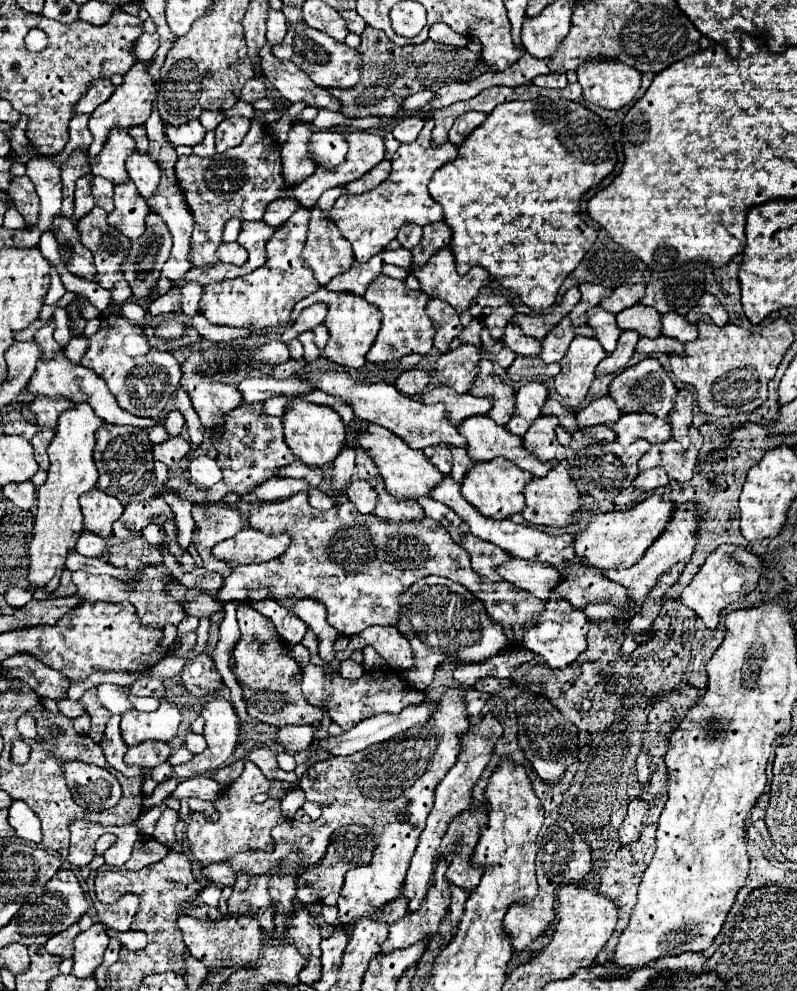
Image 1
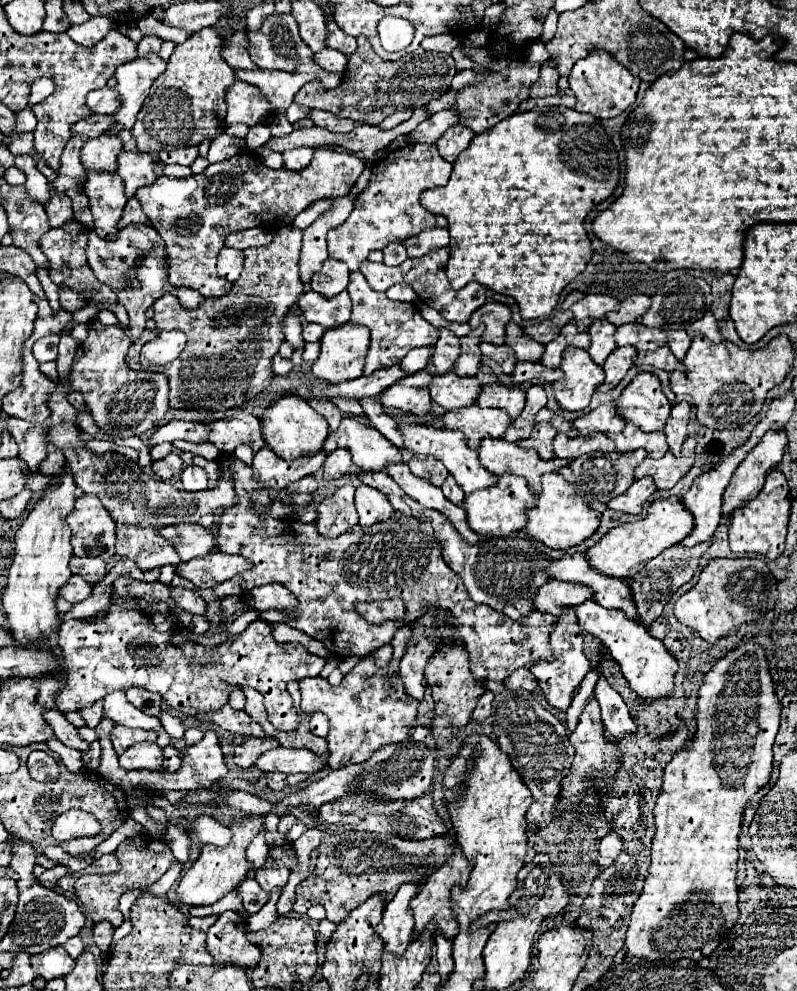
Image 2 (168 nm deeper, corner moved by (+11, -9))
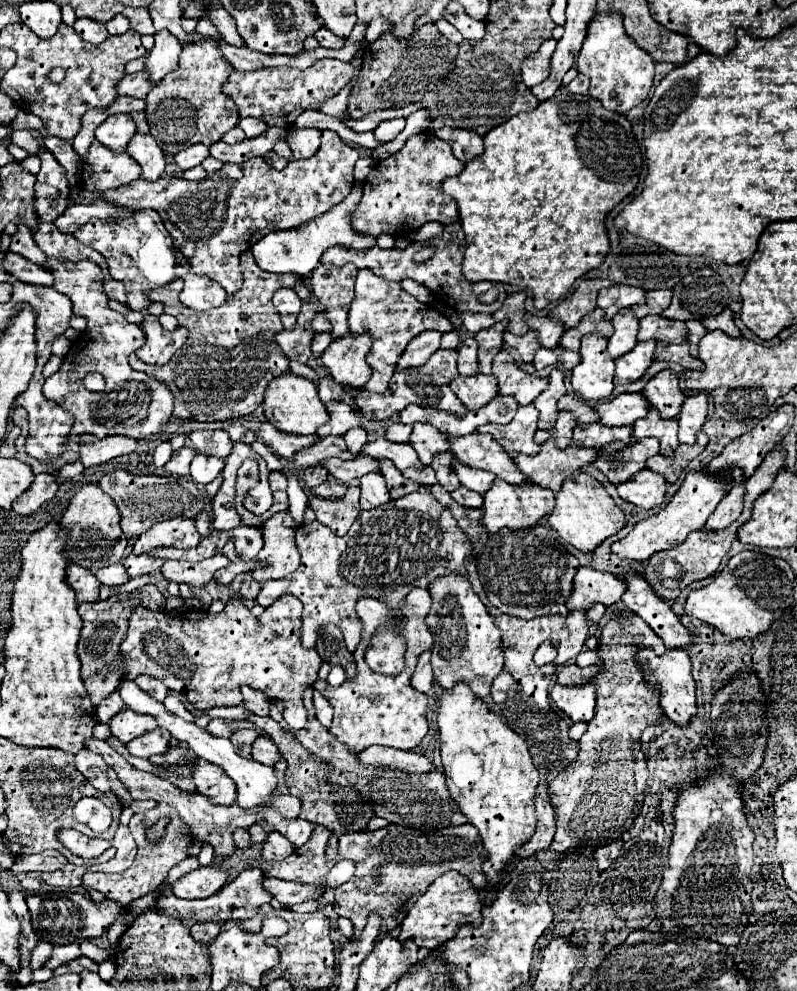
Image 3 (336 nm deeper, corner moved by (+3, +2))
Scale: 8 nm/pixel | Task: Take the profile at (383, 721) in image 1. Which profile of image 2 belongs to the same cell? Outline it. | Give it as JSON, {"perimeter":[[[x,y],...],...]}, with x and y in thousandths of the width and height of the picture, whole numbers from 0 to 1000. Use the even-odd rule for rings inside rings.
{"perimeter":[[[348,754],[330,760],[322,766],[322,774],[327,778],[350,778],[350,780],[395,780],[410,774],[413,762],[393,760],[390,756],[360,756]]]}

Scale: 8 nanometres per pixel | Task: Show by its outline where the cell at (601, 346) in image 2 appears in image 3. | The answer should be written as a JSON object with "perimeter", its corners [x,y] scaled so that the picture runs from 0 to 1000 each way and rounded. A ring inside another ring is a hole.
{"perimeter":[[[782,311],[769,321],[772,337],[764,341],[764,357],[769,361],[777,361],[797,351],[799,347],[799,333],[802,333],[802,321],[794,317],[792,311]]]}

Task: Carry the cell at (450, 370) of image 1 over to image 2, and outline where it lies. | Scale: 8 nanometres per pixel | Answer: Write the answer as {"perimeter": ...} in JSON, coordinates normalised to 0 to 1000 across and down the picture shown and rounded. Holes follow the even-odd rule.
{"perimeter":[[[563,374],[556,378],[543,378],[538,395],[541,403],[556,413],[576,413],[598,405],[604,386],[598,380],[576,380],[573,376]]]}

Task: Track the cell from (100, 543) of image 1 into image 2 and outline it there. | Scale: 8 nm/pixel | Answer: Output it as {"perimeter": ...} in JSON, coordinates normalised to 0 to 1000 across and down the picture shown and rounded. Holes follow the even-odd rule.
{"perimeter":[[[89,562],[89,578],[102,580],[109,588],[119,590],[132,582],[134,574],[127,562]]]}

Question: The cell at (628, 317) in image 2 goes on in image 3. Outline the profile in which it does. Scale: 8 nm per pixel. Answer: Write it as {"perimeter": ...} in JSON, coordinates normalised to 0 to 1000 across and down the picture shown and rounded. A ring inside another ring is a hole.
{"perimeter":[[[817,293],[812,295],[812,305],[807,309],[794,309],[799,321],[809,321],[814,317],[829,317],[842,305],[842,293]]]}

